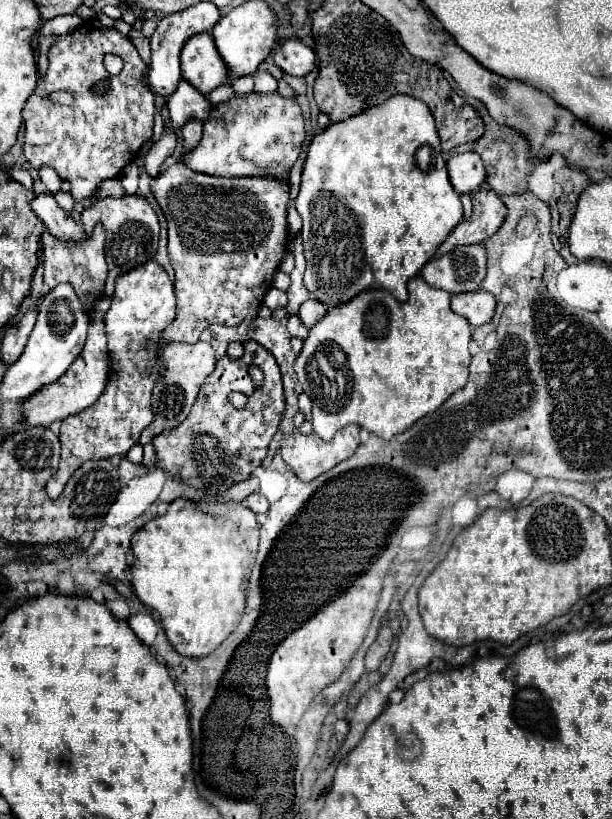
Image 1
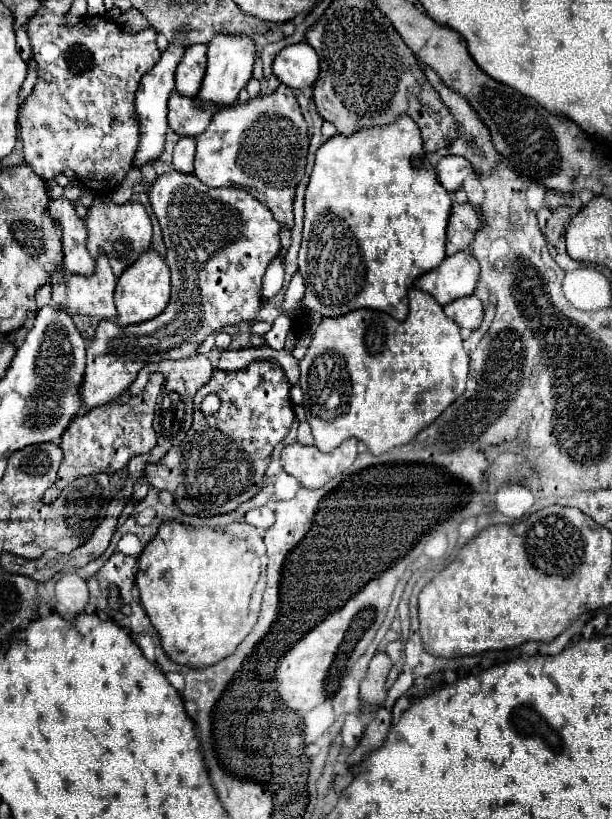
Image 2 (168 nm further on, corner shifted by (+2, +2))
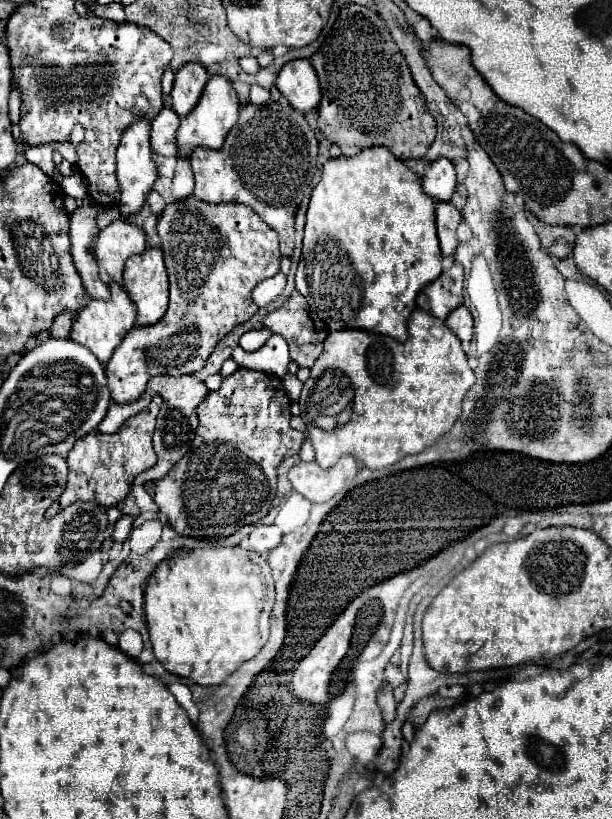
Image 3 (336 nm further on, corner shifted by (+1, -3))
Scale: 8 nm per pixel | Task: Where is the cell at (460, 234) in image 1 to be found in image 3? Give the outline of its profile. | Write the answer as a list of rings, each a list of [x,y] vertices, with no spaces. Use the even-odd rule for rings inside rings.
[[[436,203],[436,229],[438,229],[438,239],[440,239],[440,249],[442,255],[452,255],[454,247],[458,245],[456,239],[456,227],[462,221],[458,209],[452,203]]]

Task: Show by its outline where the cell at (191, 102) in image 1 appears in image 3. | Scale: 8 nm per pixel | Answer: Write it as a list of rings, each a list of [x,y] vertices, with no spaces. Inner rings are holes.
[[[164,107],[156,119],[152,121],[152,133],[150,133],[150,145],[152,145],[152,153],[154,155],[162,155],[162,157],[172,157],[174,155],[174,135],[178,131],[180,125],[180,117],[170,109]]]

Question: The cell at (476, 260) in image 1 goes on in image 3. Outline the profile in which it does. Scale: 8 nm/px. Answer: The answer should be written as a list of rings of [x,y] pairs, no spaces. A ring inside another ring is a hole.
[[[452,265],[440,279],[432,281],[428,287],[424,287],[416,299],[418,309],[438,317],[446,319],[456,307],[462,305],[462,291],[464,291],[464,269]]]

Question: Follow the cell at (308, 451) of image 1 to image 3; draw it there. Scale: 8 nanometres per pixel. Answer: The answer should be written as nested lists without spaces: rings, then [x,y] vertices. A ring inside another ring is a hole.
[[[344,455],[334,467],[322,469],[316,461],[298,463],[288,471],[288,479],[296,493],[304,495],[312,503],[330,501],[336,493],[352,483],[358,473],[358,463],[354,457]]]

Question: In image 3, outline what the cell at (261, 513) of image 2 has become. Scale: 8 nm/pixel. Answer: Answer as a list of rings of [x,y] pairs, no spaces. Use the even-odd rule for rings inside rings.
[[[256,525],[250,535],[250,549],[260,551],[260,553],[272,551],[274,547],[278,547],[280,539],[282,539],[282,531],[276,525],[270,525],[270,527]]]

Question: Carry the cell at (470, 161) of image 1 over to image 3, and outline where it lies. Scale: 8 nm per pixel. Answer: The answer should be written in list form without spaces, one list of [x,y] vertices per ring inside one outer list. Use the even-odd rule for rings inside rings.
[[[436,159],[422,177],[422,189],[434,201],[448,201],[456,189],[456,171],[448,159]]]

